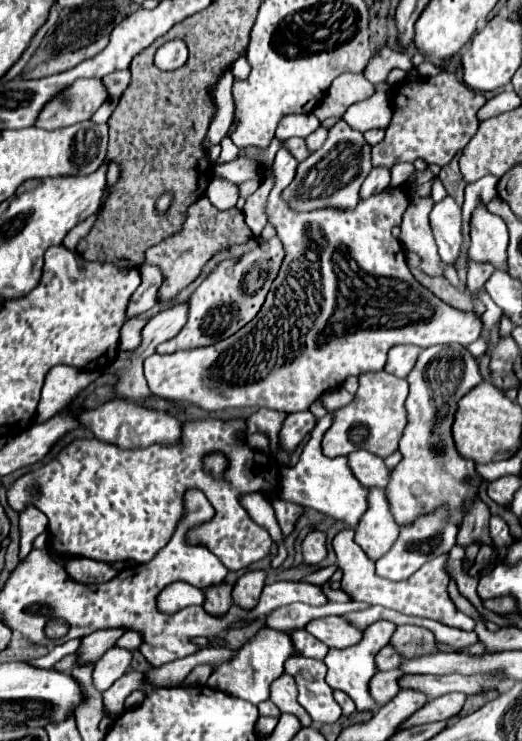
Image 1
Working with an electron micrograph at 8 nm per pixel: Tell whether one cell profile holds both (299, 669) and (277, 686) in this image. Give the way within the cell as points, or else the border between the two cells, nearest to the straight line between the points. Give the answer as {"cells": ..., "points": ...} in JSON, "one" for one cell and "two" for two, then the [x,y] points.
{"cells":"two","points":[[285,673],[290,674],[295,679],[298,688],[299,704],[310,714],[314,725]]}

